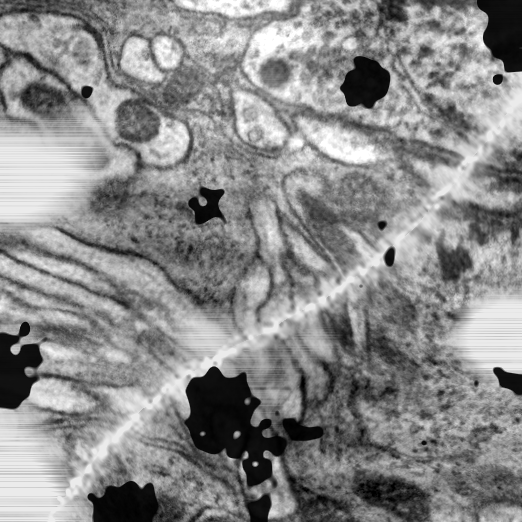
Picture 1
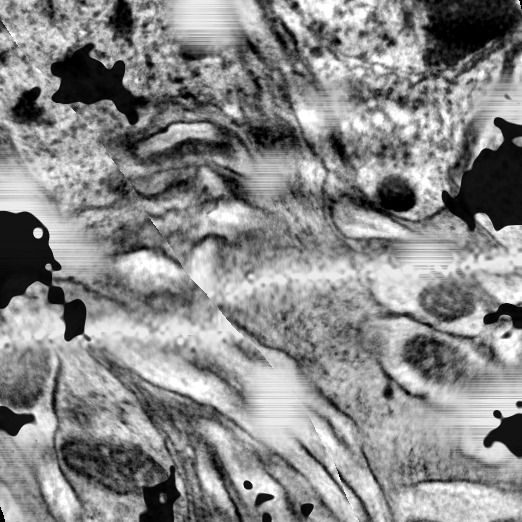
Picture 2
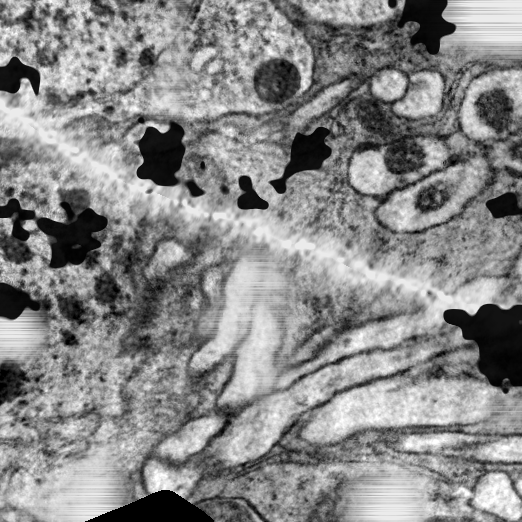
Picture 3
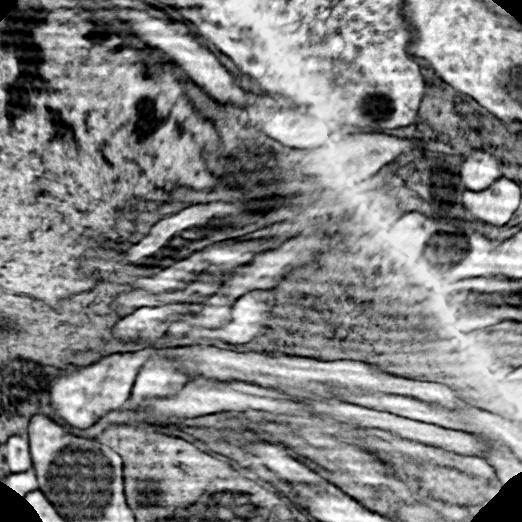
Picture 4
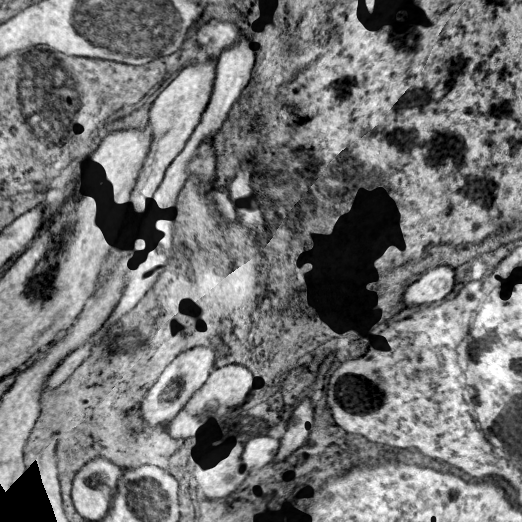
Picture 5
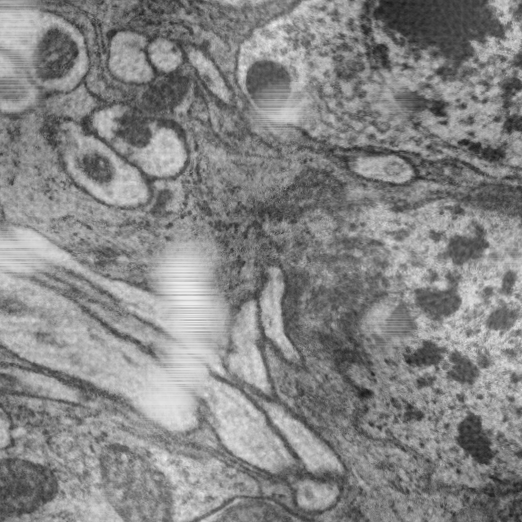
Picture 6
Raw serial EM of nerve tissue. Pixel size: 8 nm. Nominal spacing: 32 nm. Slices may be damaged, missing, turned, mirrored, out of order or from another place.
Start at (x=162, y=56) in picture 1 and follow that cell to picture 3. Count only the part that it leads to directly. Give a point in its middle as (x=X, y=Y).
(x=389, y=85)

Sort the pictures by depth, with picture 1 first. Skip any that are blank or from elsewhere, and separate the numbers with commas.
1, 4, 2, 3, 6, 5

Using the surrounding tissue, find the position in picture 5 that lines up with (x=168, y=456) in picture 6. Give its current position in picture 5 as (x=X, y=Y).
(x=92, y=123)

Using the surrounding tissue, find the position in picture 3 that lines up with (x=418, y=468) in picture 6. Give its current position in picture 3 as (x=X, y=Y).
(x=56, y=433)

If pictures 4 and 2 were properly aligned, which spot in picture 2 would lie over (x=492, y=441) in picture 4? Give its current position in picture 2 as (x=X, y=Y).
(x=369, y=517)

